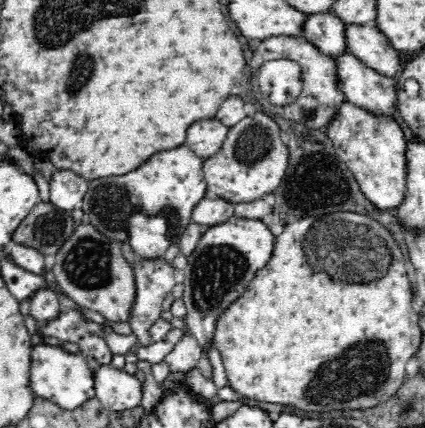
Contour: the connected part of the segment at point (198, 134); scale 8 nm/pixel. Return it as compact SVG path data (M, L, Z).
M217 119L198 121L188 129L188 139L185 145L200 157L208 159L219 149L222 149L229 127Z

